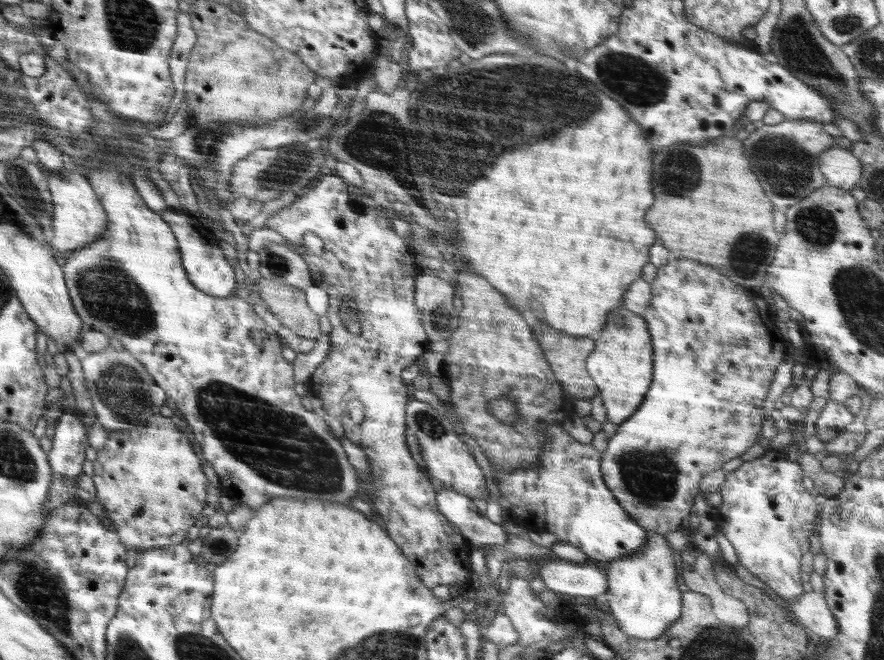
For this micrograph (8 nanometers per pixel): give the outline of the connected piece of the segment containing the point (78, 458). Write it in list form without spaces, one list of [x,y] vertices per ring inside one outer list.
[[[69,407],[55,424],[52,450],[47,452],[54,474],[76,480],[82,474],[88,474],[88,430],[80,420],[76,420],[74,410]]]

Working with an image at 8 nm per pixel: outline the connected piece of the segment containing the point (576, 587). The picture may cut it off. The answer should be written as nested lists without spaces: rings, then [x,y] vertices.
[[[553,560],[538,566],[540,578],[554,593],[570,597],[601,598],[607,592],[607,577],[595,565]]]

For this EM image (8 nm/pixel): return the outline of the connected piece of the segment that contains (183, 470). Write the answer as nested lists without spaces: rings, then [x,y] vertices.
[[[159,414],[153,415],[147,425],[144,428],[138,430],[130,431],[108,431],[108,439],[103,445],[103,448],[97,451],[96,460],[93,462],[94,467],[94,476],[92,476],[92,482],[94,487],[96,487],[96,501],[102,504],[102,509],[112,520],[112,526],[114,530],[117,531],[121,538],[121,542],[124,543],[124,546],[128,549],[154,549],[154,548],[163,548],[168,546],[175,546],[181,544],[185,538],[187,538],[188,531],[192,526],[195,526],[196,519],[204,510],[206,506],[206,486],[209,485],[208,478],[204,471],[202,471],[203,459],[194,442],[188,439],[184,435],[184,431],[180,427],[179,422],[176,418],[168,418]]]

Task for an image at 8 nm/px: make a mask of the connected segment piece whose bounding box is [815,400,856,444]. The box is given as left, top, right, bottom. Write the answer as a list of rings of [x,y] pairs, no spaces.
[[[828,400],[815,421],[815,435],[826,444],[834,439],[838,432],[842,432],[848,424],[852,424],[855,417],[856,415],[852,414],[843,402]]]

